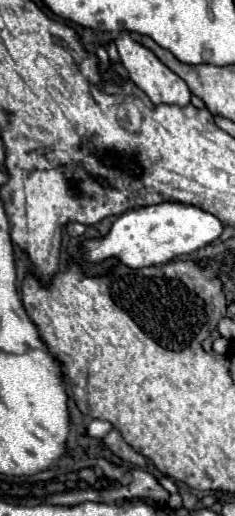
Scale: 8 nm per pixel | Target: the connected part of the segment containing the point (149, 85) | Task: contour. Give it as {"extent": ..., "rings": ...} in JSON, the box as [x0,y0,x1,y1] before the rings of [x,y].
{"extent":[116,30,190,106],"rings":[[[122,30],[120,36],[116,36],[116,48],[120,54],[120,62],[124,64],[124,68],[130,74],[130,80],[154,102],[154,104],[178,104],[178,106],[186,106],[190,104],[190,90],[186,86],[186,82],[174,74],[170,68],[166,68],[156,56],[154,52],[150,52],[148,48],[144,48],[142,44],[138,44],[128,30]]]}

